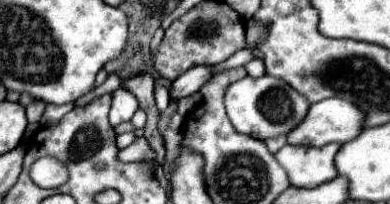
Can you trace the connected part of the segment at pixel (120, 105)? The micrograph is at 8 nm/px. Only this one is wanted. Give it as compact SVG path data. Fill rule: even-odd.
M119 88L113 92L113 104L111 104L111 112L109 112L109 124L115 128L123 122L129 122L133 118L133 114L137 112L137 98L125 90Z

